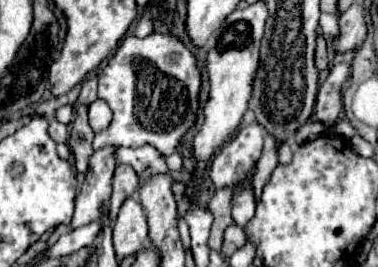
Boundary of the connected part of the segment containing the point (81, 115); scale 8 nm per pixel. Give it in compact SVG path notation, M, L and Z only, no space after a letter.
M80 104L76 108L76 120L72 122L72 132L70 132L70 138L68 138L68 146L74 152L76 170L80 174L86 174L90 156L94 154L92 138L94 138L94 130L88 124L88 106Z

